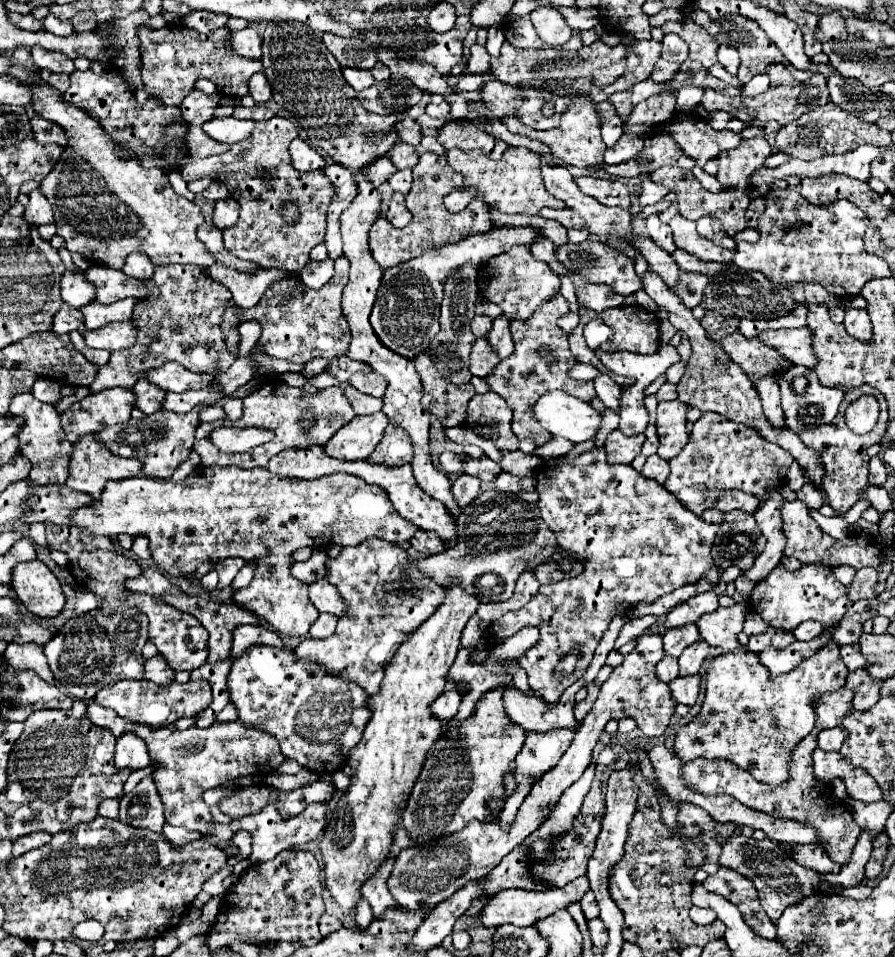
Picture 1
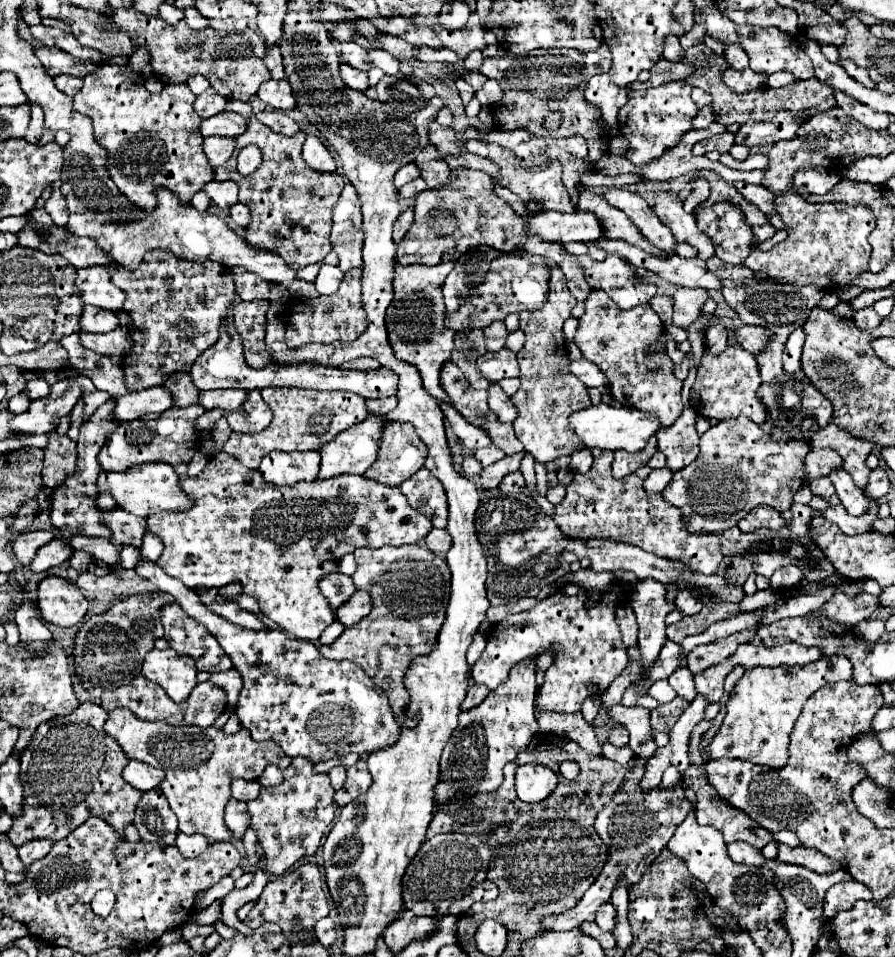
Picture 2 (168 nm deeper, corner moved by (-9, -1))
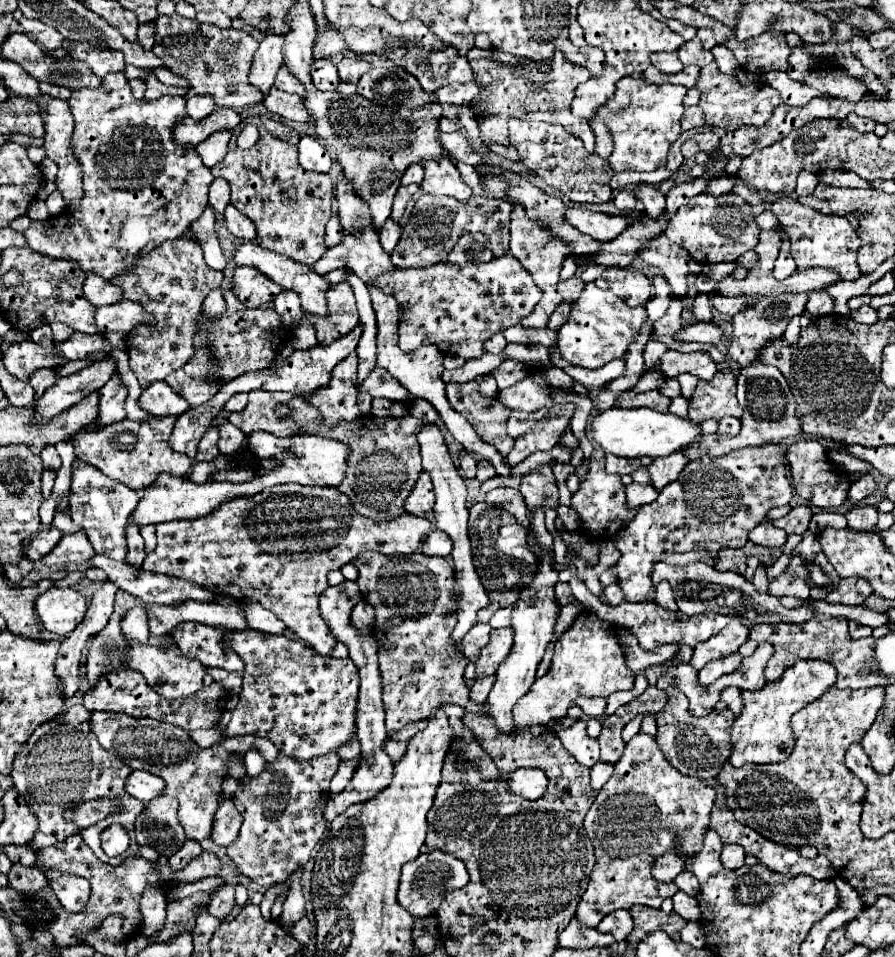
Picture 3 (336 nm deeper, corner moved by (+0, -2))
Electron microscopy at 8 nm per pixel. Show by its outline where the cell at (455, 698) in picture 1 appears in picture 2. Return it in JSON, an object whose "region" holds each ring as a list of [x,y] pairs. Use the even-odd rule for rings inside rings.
{"region":[[[472,685],[472,687],[468,689],[468,695],[466,695],[464,703],[462,703],[462,711],[468,711],[468,709],[480,705],[480,703],[486,699],[488,693],[490,693],[488,687],[484,687],[484,685]]]}

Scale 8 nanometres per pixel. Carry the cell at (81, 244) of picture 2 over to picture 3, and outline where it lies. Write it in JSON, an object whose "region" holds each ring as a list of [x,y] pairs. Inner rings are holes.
{"region":[[[111,72],[103,78],[101,88],[75,90],[69,108],[75,118],[73,152],[83,166],[85,196],[79,208],[65,214],[33,220],[25,230],[27,246],[49,258],[63,258],[81,264],[81,270],[95,272],[105,280],[125,272],[133,260],[151,252],[163,240],[181,238],[183,230],[207,206],[207,190],[215,180],[211,170],[201,164],[195,146],[179,146],[173,140],[173,128],[185,118],[183,96],[161,96],[157,100],[135,100],[129,92],[129,80],[123,72]]]}

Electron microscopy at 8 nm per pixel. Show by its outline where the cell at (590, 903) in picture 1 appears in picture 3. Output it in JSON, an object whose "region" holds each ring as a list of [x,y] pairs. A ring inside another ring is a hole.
{"region":[[[629,910],[611,912],[609,916],[605,916],[605,918],[601,920],[601,924],[597,924],[597,930],[599,930],[599,932],[613,934],[615,940],[625,940],[627,934],[631,932],[631,928],[633,928],[633,920],[631,920]]]}

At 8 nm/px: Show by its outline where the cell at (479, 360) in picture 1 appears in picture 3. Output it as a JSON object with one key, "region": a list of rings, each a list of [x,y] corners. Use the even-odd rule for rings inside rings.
{"region":[[[503,360],[499,364],[499,368],[495,368],[491,372],[491,376],[497,380],[499,390],[503,390],[503,388],[509,388],[511,384],[523,380],[527,376],[527,366],[517,360]]]}

